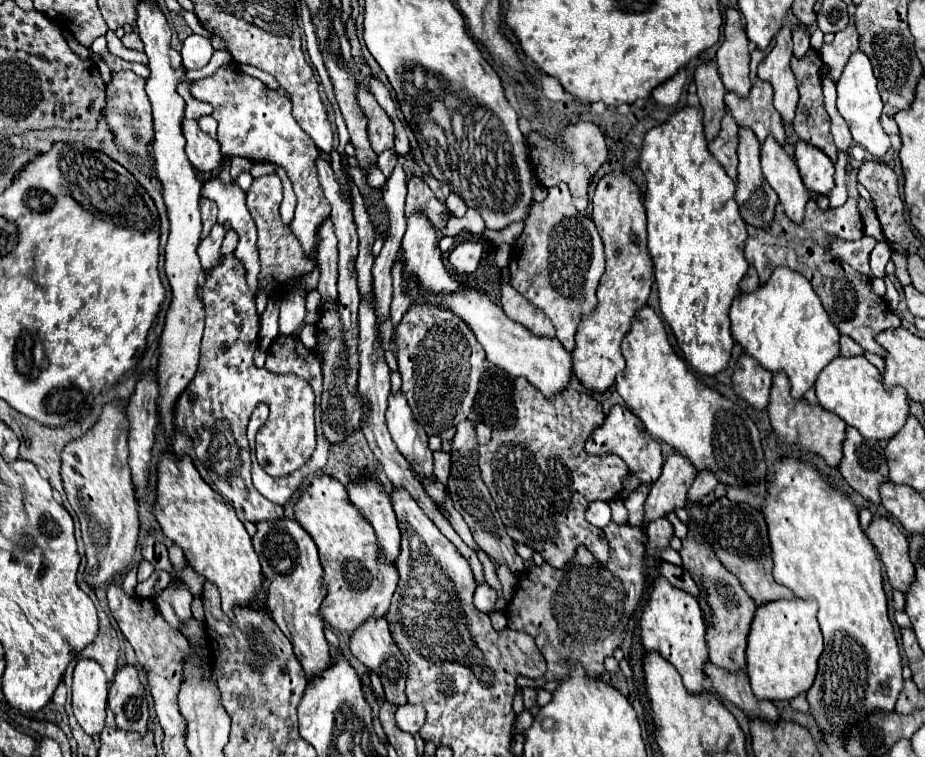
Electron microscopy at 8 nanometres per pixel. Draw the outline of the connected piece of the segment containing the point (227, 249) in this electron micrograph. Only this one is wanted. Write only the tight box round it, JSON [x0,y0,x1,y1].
[220,229,238,255]

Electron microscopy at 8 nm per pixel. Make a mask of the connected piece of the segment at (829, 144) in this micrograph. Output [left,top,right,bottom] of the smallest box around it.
[792,49,836,161]

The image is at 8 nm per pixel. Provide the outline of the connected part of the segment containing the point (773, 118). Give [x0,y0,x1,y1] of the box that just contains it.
[724,38,784,143]

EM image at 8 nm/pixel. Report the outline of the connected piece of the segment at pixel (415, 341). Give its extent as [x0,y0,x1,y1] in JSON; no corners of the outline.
[394,305,486,441]

